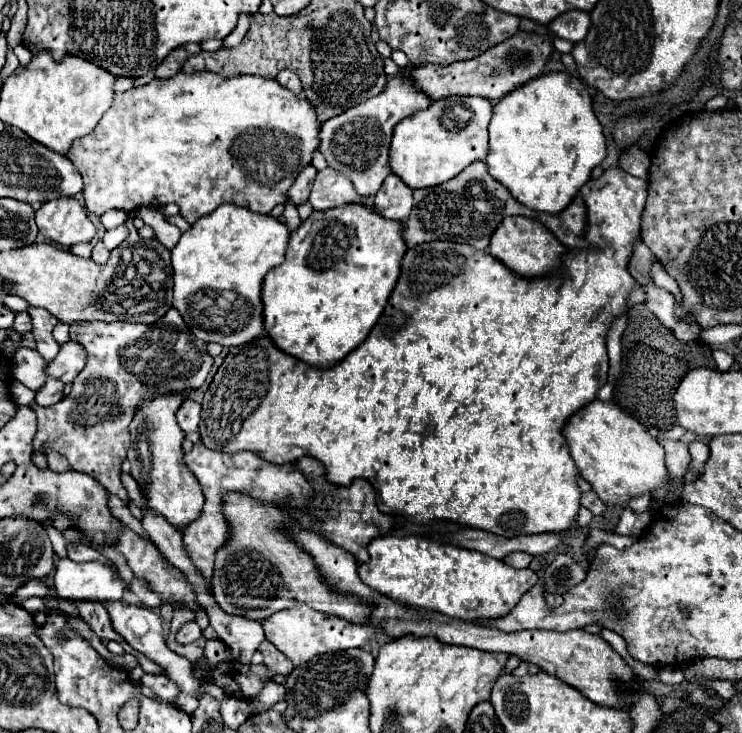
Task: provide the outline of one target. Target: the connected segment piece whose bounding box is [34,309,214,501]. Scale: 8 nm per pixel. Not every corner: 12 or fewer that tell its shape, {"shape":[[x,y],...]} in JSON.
{"shape":[[176,309],[78,323],[88,361],[38,407],[34,447],[128,501],[142,401],[202,387],[214,359]]}

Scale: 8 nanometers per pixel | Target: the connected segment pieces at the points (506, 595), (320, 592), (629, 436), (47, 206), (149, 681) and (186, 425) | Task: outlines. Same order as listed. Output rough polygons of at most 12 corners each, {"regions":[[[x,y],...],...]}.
{"regions":[[[378,537],[358,565],[394,601],[500,619],[538,583],[488,555]],[[226,493],[212,595],[266,621],[306,603],[370,623],[328,587],[270,501]],[[594,399],[562,435],[582,479],[626,505],[668,481],[662,445]],[[60,197],[36,211],[44,237],[64,247],[96,235],[86,209]],[[144,673],[140,681],[174,703],[180,689],[170,677]],[[184,399],[178,413],[182,431],[198,431],[200,403]]]}

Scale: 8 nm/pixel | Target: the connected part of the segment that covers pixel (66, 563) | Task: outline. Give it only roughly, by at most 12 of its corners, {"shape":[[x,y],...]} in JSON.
{"shape":[[62,557],[54,573],[62,599],[122,599],[126,583],[102,561]]}

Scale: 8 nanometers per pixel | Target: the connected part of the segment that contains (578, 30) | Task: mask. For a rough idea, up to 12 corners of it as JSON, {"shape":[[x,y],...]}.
{"shape":[[566,11],[548,27],[556,37],[578,43],[590,27],[586,11]]}

